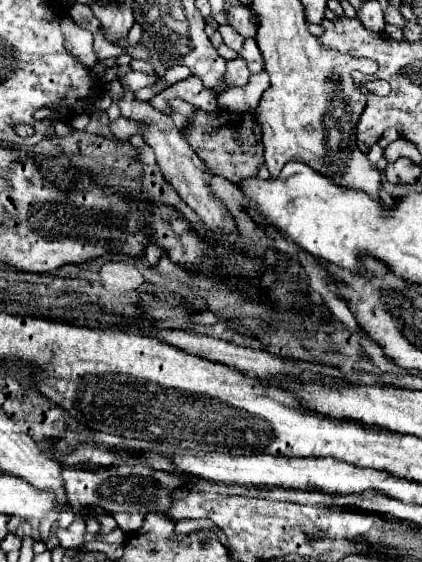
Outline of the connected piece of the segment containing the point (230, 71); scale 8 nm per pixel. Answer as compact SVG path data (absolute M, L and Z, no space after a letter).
M235 58L235 60L229 60L229 62L227 62L227 70L225 70L223 80L225 80L225 84L229 84L229 86L243 86L243 84L247 84L249 76L251 76L251 72L249 72L245 60Z

